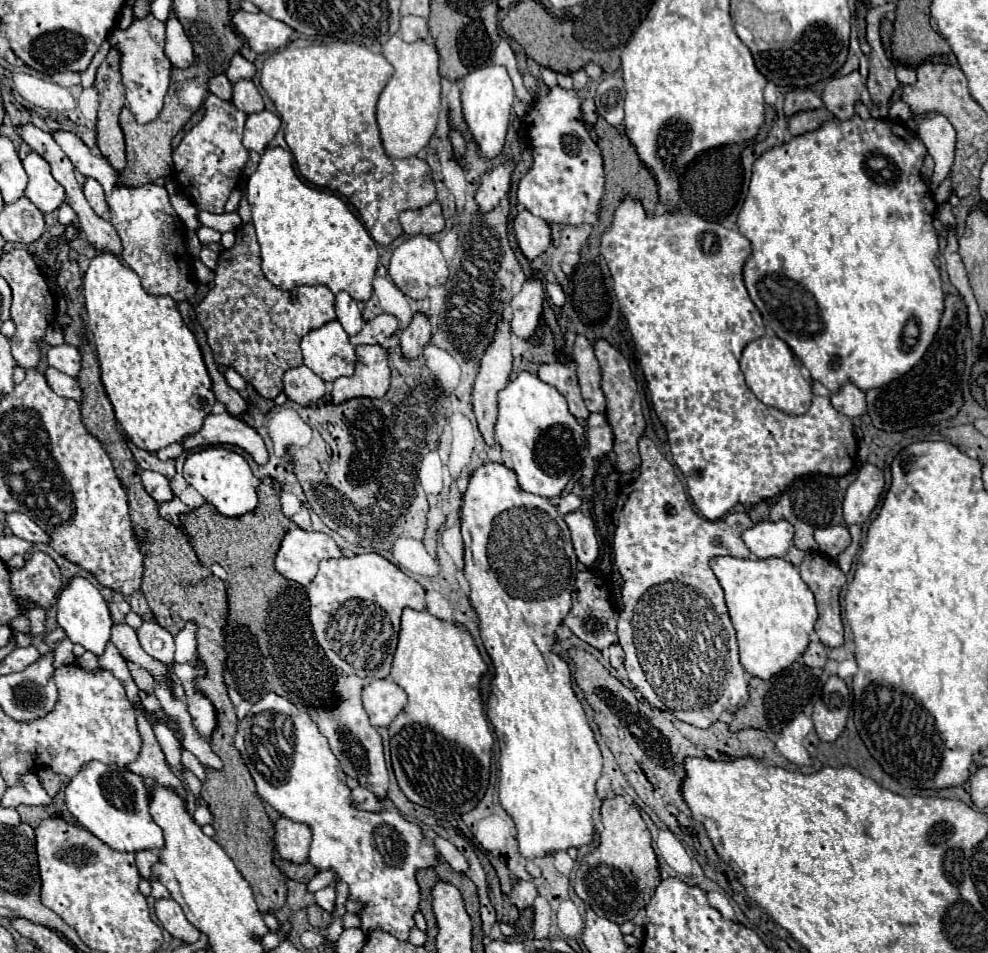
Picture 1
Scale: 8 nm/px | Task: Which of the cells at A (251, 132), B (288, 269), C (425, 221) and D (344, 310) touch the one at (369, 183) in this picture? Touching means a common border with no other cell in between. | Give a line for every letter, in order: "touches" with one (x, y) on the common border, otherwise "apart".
A: touches (279, 119)
B: touches (356, 215)
C: touches (411, 209)
D: apart

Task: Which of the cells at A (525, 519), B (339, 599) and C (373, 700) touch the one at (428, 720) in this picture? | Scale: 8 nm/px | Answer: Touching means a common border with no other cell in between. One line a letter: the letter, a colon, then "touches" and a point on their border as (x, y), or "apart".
A: touches (490, 725)
B: touches (398, 634)
C: touches (405, 695)

